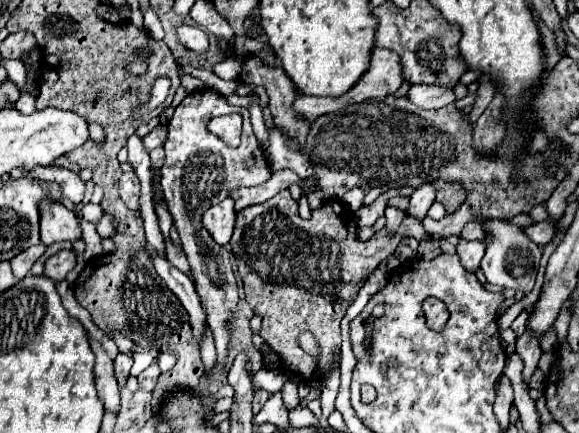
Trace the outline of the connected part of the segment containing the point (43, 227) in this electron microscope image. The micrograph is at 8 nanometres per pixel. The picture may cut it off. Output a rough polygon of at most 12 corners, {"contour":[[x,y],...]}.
{"contour":[[60,201],[40,203],[44,245],[80,239],[78,217]]}

